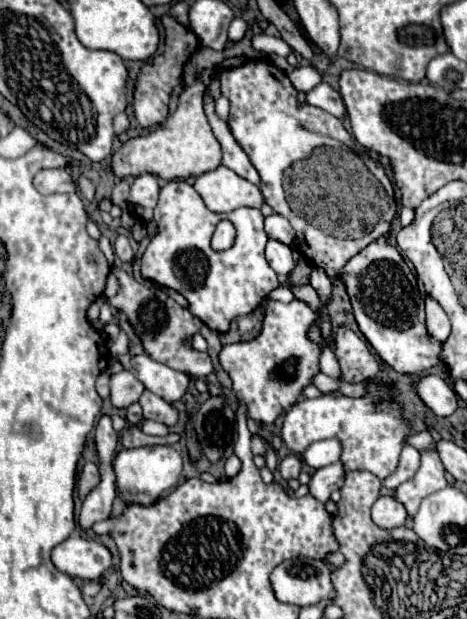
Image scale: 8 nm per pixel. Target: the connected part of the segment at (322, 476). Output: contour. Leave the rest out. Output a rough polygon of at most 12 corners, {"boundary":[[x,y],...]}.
{"boundary":[[344,463],[318,469],[310,479],[310,495],[322,503],[344,485]]}

